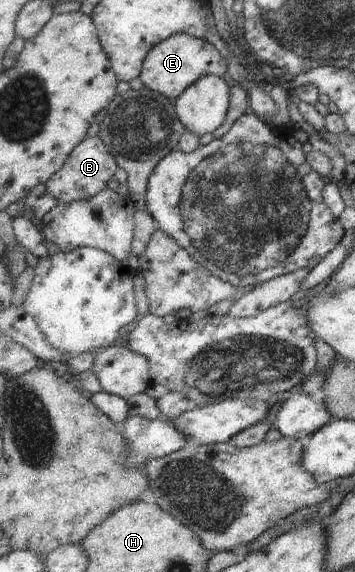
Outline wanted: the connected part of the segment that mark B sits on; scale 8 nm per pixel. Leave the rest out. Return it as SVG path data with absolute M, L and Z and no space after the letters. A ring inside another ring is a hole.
M99 135L87 136L67 158L63 169L47 182L47 193L53 194L60 203L91 199L107 189L107 181L114 179L114 172L119 168L117 161L106 143Z

